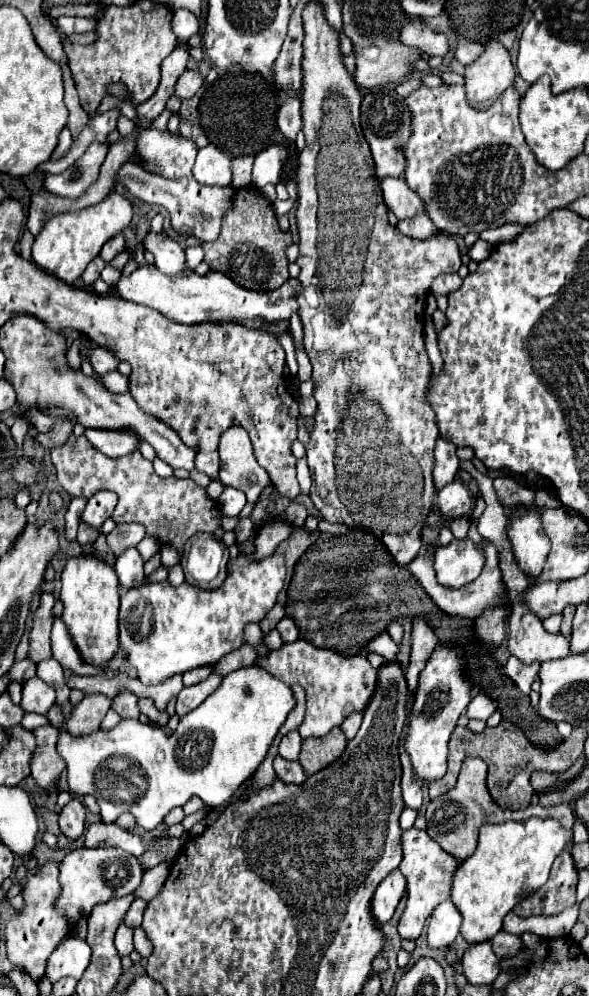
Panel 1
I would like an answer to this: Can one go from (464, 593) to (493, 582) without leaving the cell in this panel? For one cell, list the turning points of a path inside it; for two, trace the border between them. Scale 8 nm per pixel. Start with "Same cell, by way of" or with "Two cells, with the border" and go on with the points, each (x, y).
Same cell, by way of (473, 598)

